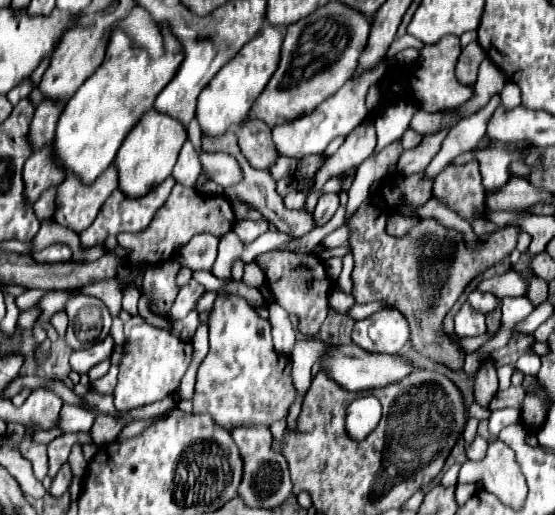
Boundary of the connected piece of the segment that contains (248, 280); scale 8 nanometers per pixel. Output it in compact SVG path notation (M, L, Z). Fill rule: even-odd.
M255 262L244 266L244 276L242 279L243 283L247 286L258 288L264 281L265 274Z

